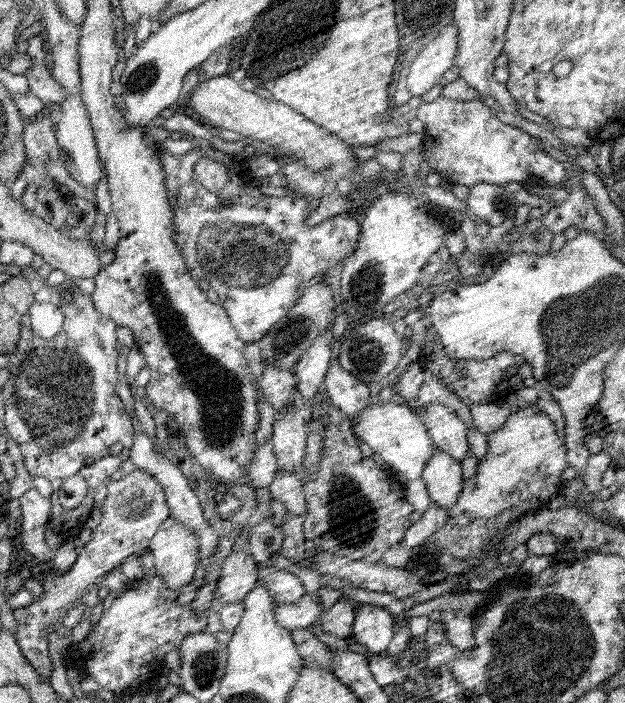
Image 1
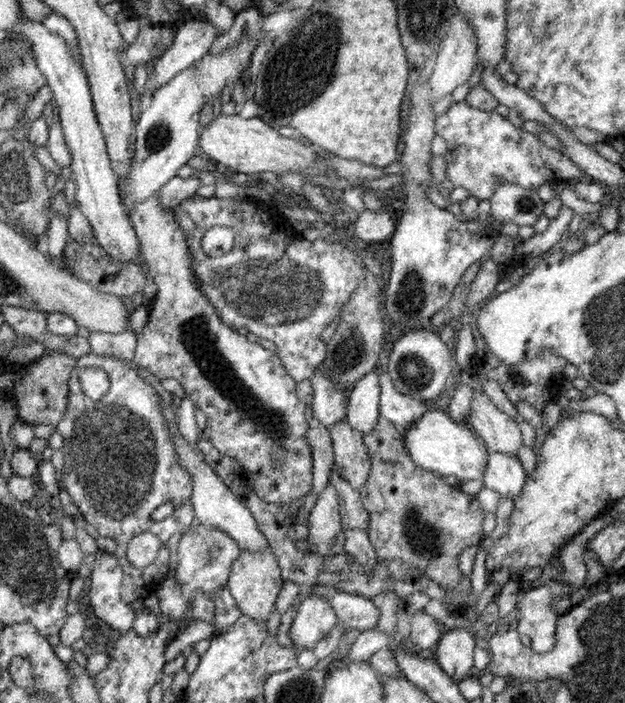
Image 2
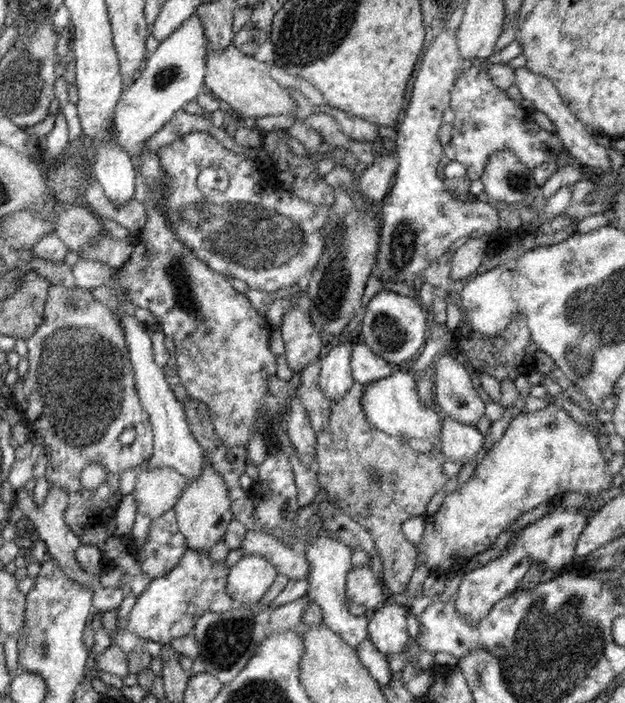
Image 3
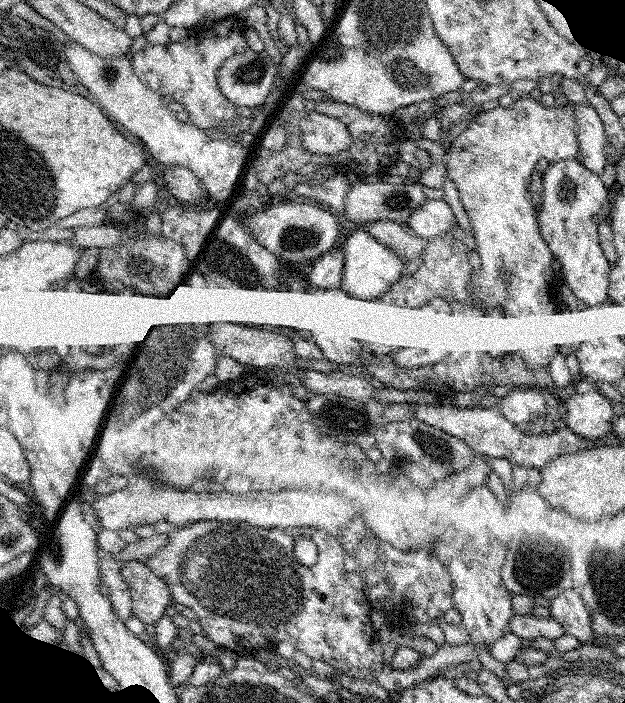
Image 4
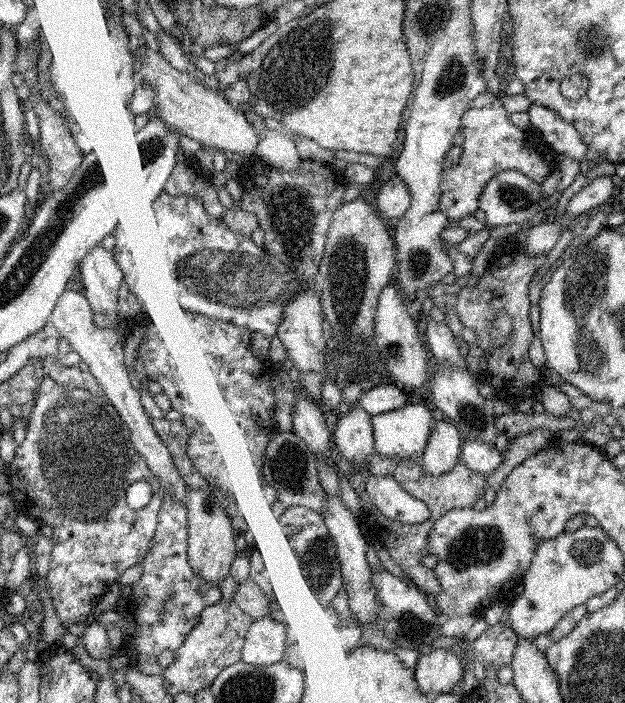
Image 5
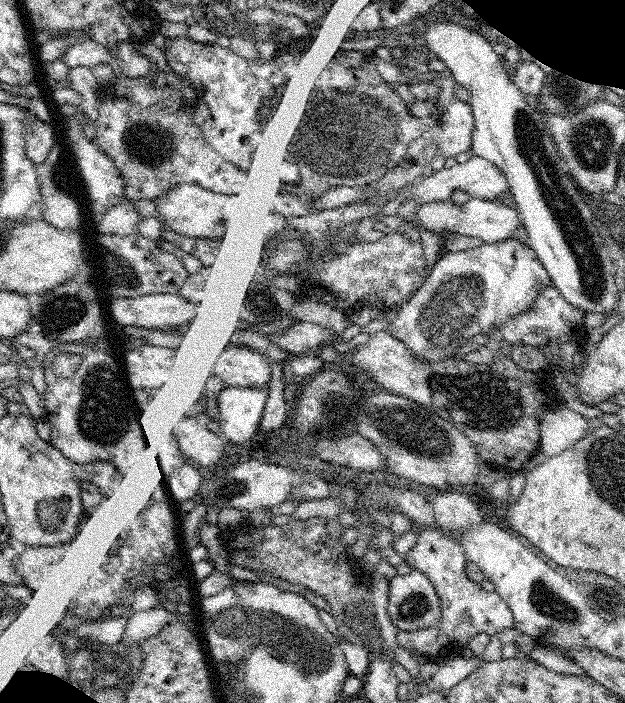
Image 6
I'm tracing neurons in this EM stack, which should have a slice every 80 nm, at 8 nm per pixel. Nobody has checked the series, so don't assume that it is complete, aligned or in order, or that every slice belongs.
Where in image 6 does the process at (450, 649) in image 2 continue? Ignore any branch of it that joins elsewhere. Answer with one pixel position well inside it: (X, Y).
(6, 313)

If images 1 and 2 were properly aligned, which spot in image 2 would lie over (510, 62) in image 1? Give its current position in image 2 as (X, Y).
(519, 68)

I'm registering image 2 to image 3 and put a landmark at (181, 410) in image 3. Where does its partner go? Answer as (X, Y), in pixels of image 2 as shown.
(220, 471)

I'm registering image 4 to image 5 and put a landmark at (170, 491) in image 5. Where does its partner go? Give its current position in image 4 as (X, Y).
(317, 514)

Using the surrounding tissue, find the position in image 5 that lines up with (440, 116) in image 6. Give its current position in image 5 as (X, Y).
(31, 375)

